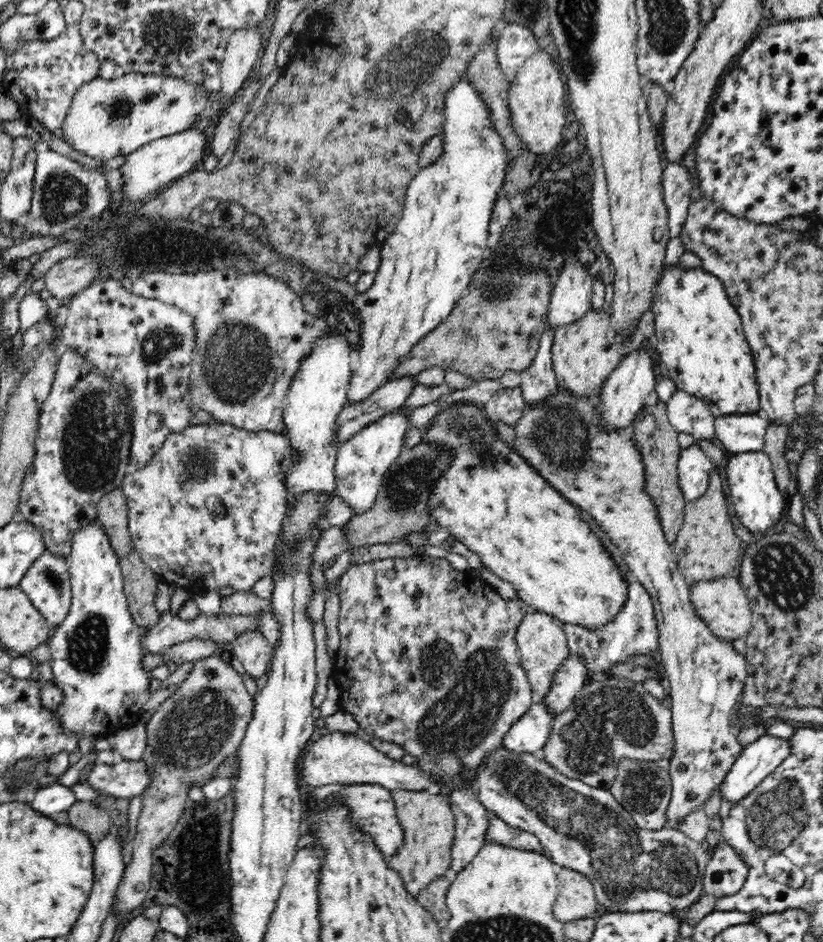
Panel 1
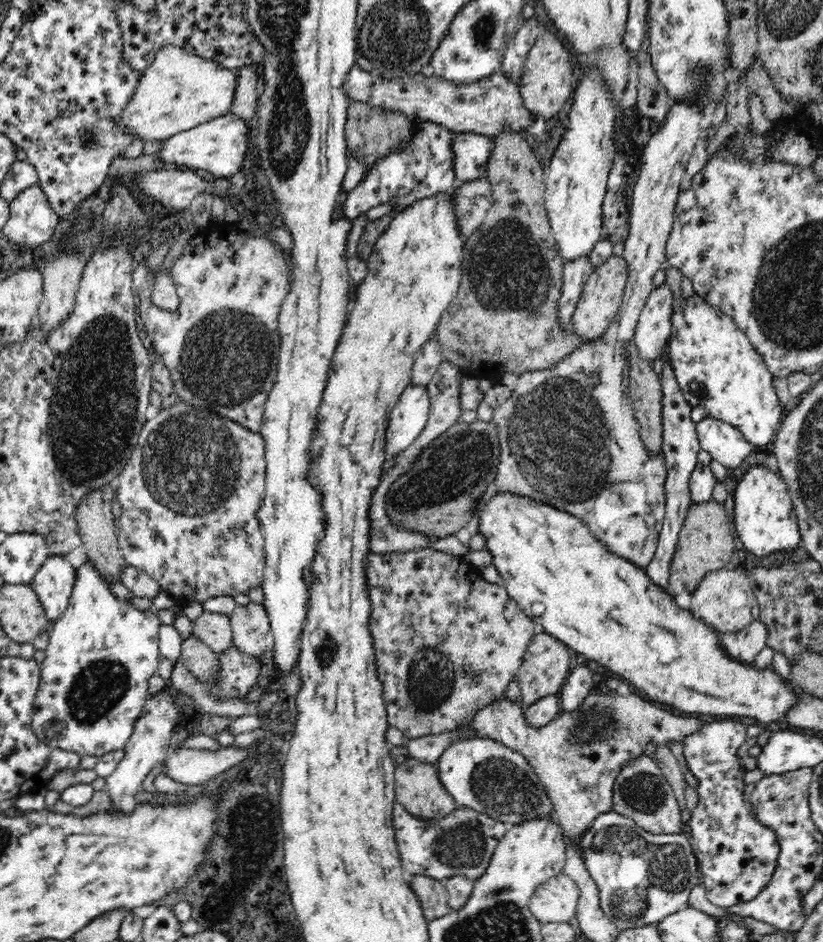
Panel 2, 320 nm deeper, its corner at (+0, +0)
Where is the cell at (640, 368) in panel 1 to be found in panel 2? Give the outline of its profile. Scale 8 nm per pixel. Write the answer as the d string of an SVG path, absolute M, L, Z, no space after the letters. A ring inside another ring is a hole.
M668 282L654 287L640 312L633 341L646 361L660 358L660 350L671 335L671 316L678 300Z

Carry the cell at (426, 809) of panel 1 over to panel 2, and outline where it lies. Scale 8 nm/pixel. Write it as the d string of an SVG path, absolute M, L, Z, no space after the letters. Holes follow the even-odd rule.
M409 758L395 768L395 802L418 818L434 820L448 816L458 805L442 784L437 763L420 762Z

